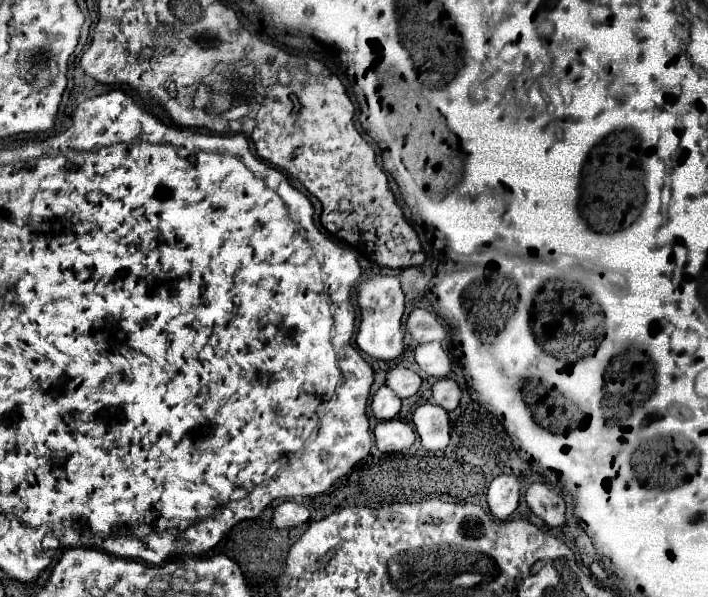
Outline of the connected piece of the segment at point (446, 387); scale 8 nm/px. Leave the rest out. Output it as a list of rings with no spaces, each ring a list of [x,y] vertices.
[[[442,378],[436,380],[436,384],[432,386],[432,398],[436,404],[440,404],[444,410],[452,412],[458,408],[460,404],[460,386],[450,380],[450,378]]]

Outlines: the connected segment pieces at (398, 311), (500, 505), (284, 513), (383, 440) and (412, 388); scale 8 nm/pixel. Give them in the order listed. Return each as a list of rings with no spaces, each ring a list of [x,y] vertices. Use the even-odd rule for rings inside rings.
[[[374,276],[358,284],[358,304],[362,322],[358,328],[356,344],[362,352],[376,360],[398,360],[404,352],[404,292],[396,276]]]
[[[500,474],[488,486],[488,504],[498,520],[506,520],[520,500],[520,482],[514,474]]]
[[[284,502],[274,510],[272,524],[276,528],[294,528],[310,518],[310,512],[306,506],[296,504],[296,502]]]
[[[402,420],[380,422],[374,428],[374,436],[376,436],[376,446],[382,452],[402,452],[410,448],[418,438],[416,430],[408,422],[402,422]]]
[[[396,366],[386,374],[386,384],[404,400],[404,398],[412,398],[420,390],[422,378],[408,368]]]

